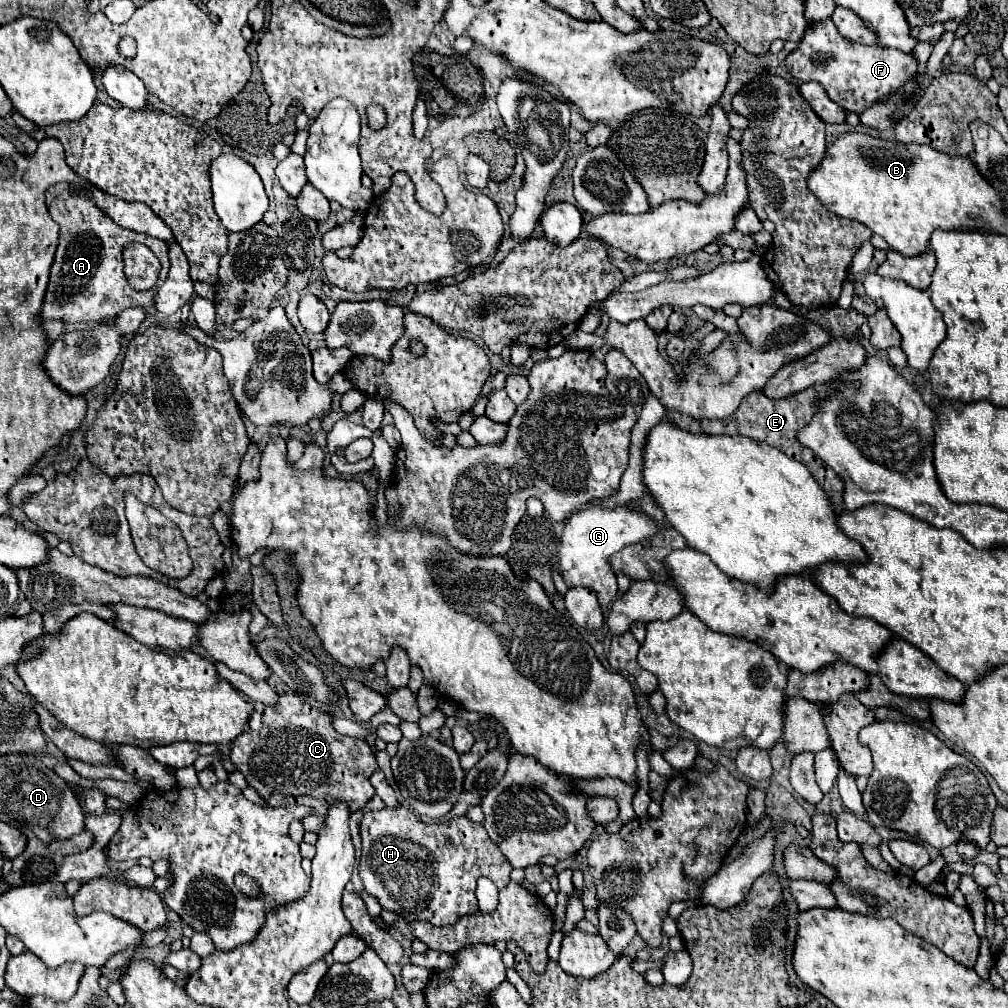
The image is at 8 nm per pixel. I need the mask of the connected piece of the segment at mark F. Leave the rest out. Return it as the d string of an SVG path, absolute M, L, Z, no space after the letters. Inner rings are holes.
M832 19L810 23L798 49L788 55L786 65L794 77L802 81L822 83L832 101L836 101L846 111L856 113L862 113L874 101L888 97L894 89L902 87L918 69L916 59L898 49L866 47L842 37Z

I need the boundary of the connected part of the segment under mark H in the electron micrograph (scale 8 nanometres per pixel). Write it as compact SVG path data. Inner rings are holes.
M384 807L382 811L370 811L364 815L360 823L362 837L362 857L360 857L360 877L364 881L364 889L374 895L380 905L388 911L402 915L406 921L430 921L432 925L448 925L458 917L474 913L476 903L476 881L480 877L488 877L496 883L498 889L510 883L510 861L498 851L498 847L488 839L482 823L472 823L466 817L442 821L436 825L422 823L410 809L406 807Z

